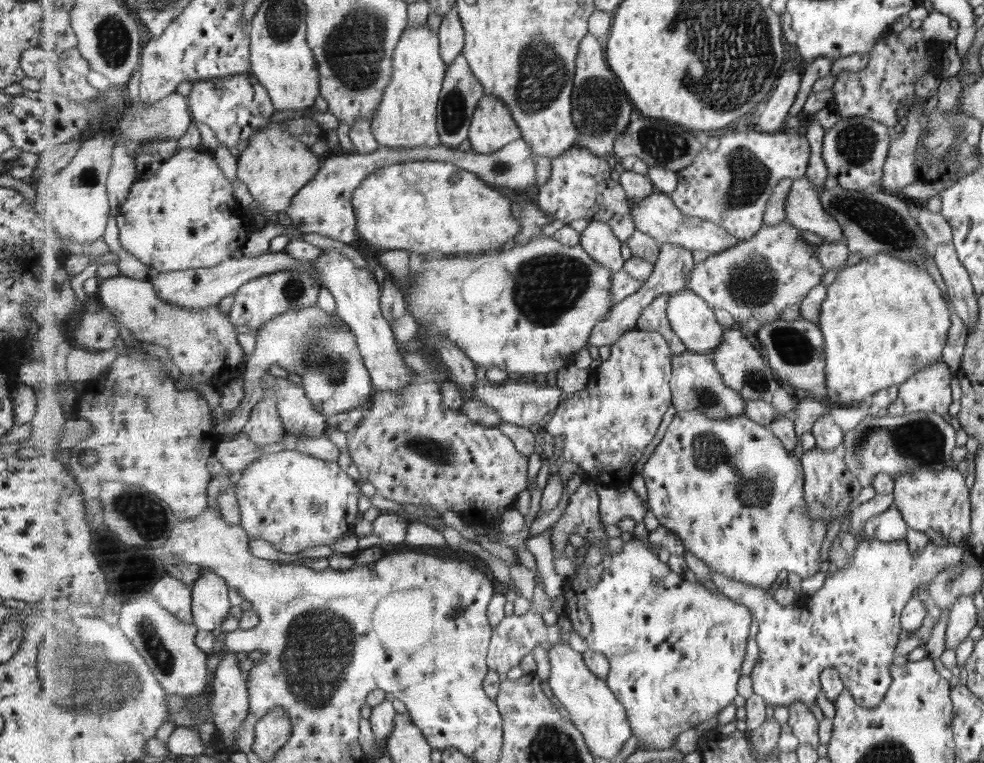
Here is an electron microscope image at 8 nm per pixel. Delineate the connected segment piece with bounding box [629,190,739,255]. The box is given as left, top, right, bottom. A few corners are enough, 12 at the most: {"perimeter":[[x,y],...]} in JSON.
{"perimeter":[[659,190],[629,199],[637,230],[715,255],[738,244],[723,225],[681,212]]}

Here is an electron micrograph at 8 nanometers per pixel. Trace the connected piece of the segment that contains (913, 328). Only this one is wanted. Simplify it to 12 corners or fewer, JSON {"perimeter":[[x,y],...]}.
{"perimeter":[[879,253],[820,309],[828,403],[899,386],[949,329],[923,265]]}

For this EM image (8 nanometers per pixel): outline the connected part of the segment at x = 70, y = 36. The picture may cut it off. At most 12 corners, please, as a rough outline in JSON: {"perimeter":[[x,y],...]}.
{"perimeter":[[46,11],[38,47],[60,54],[77,47],[70,12]]}

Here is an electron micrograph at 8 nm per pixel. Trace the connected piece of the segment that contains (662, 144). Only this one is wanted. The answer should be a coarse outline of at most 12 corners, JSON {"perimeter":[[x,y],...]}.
{"perimeter":[[637,119],[615,140],[615,157],[651,169],[691,166],[705,142],[679,124]]}

